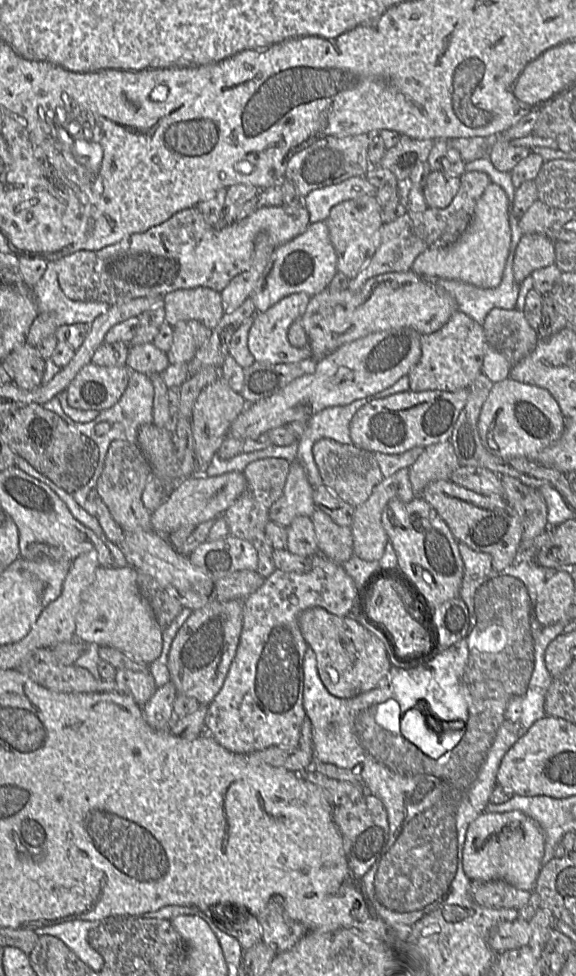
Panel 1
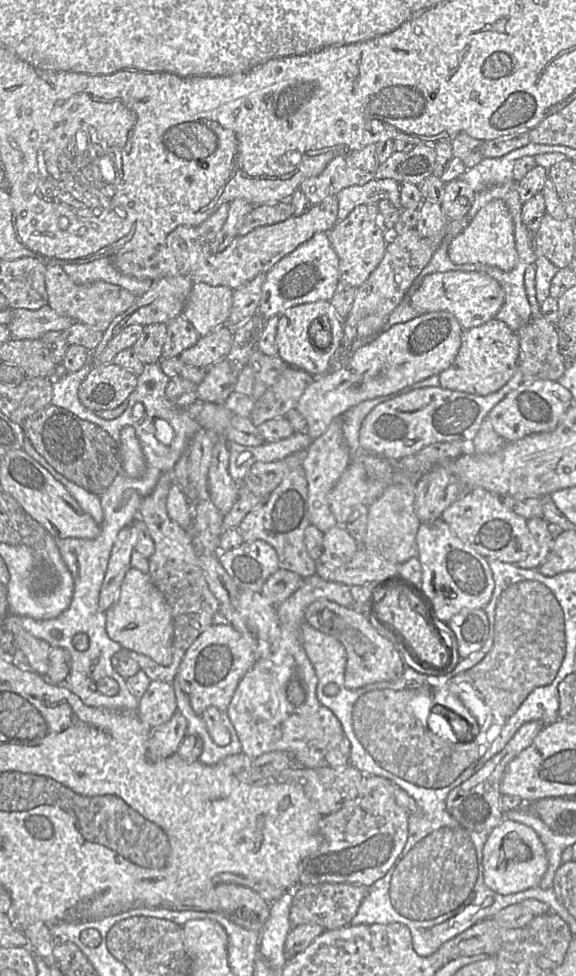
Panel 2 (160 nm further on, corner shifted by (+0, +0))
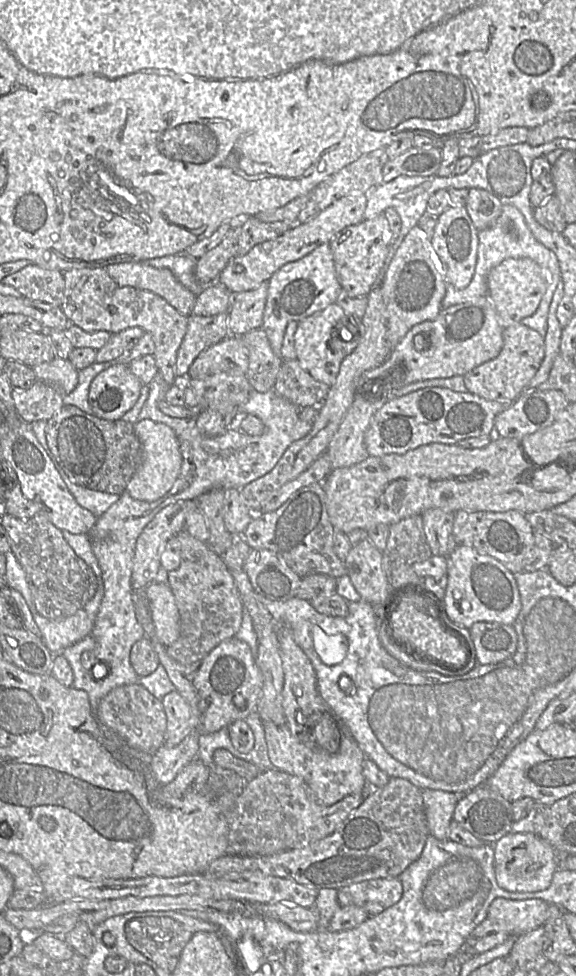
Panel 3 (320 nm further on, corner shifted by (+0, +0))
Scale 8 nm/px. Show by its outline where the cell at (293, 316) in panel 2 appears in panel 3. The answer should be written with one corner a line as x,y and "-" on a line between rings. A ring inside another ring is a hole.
332,303
320,312
304,318
297,322
297,328
294,334
294,347
296,359
300,366
309,372
316,380
324,382
331,386
337,377
340,365
343,359
348,355
338,354
329,346
329,342
333,337
335,330
338,330
340,325
346,330
346,324
354,321
358,326
358,320
361,318
352,315
347,315
344,309
337,303

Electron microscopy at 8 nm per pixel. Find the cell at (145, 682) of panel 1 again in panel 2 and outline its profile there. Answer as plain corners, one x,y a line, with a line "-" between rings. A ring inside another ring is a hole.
152,681
139,699
138,715
149,729
168,722
178,711
172,683

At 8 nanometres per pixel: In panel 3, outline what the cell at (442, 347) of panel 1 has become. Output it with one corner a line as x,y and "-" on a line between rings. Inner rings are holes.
520,322
506,325
499,355
463,376
467,391
488,400
516,400
538,371
544,356
544,336

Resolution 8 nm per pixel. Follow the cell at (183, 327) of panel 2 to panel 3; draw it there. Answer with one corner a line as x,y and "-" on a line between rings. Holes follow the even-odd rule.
229,311
214,316
193,314
188,316
186,334
177,354
176,374
178,378
187,377
191,364
202,351
231,334
228,321

